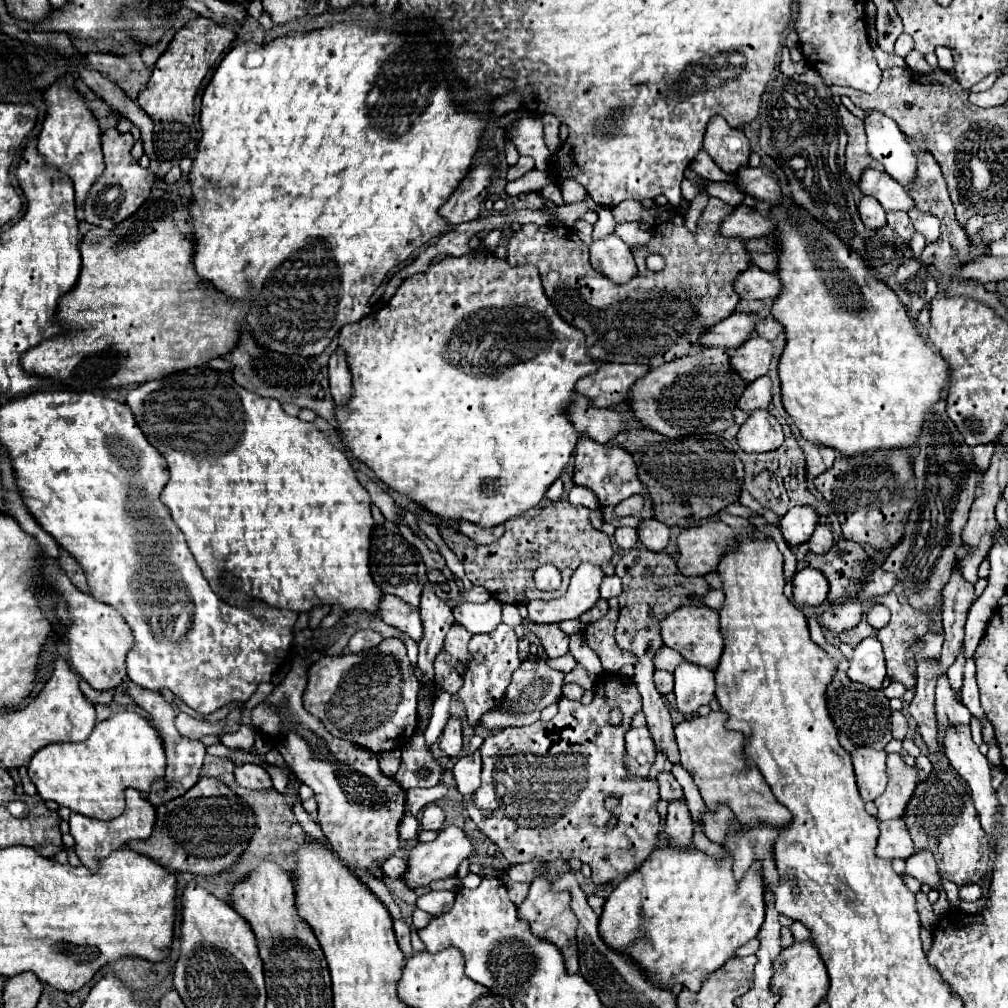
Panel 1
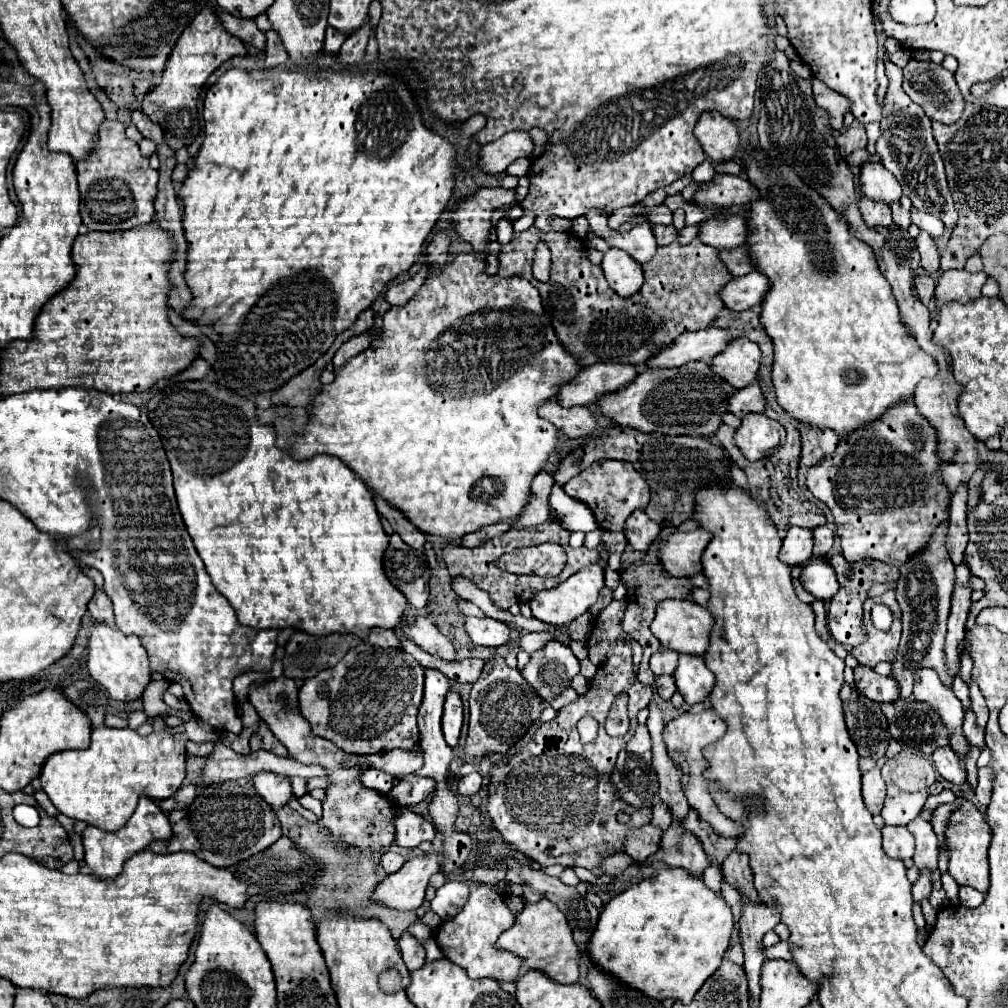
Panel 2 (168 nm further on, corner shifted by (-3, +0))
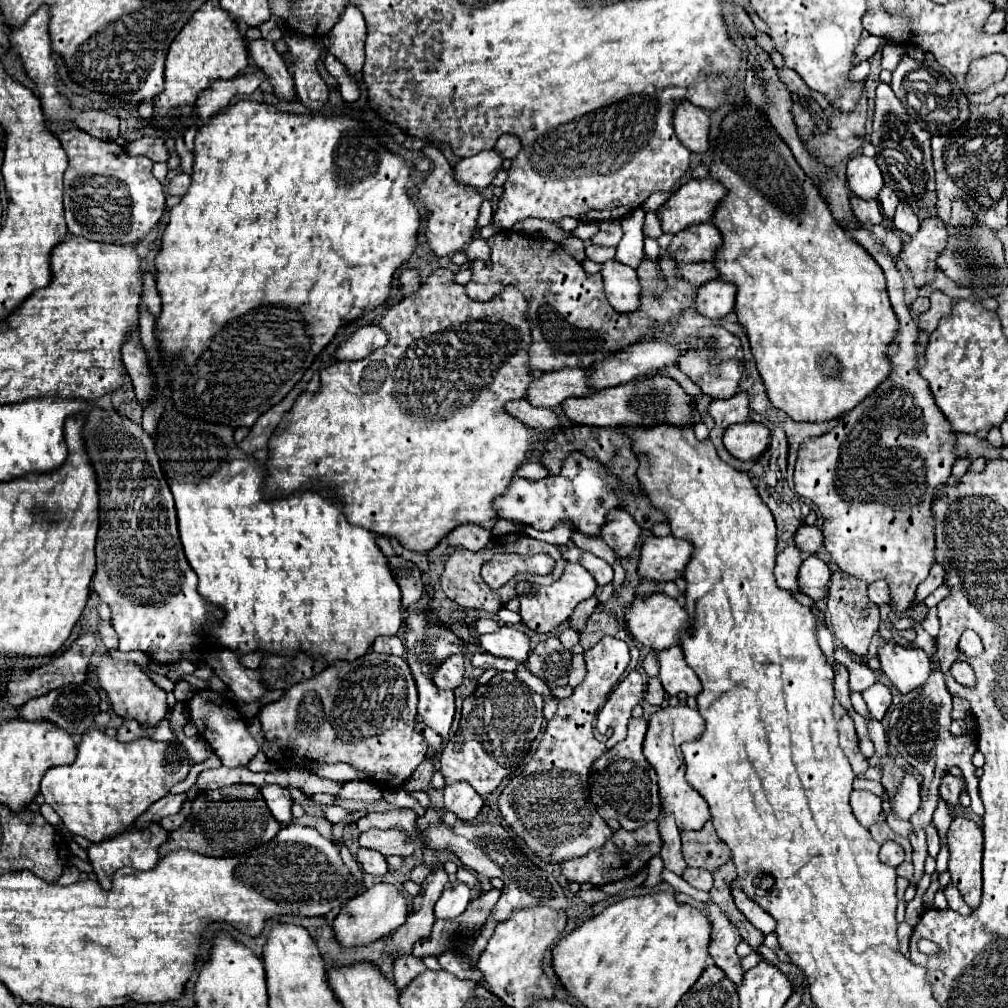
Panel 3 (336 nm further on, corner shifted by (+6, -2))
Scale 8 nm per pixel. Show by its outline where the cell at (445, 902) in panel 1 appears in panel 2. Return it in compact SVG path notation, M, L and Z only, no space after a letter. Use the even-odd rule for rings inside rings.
M451 880L437 890L437 896L431 900L431 910L439 914L443 920L451 920L453 916L457 916L457 912L461 912L467 898L469 898L469 882Z

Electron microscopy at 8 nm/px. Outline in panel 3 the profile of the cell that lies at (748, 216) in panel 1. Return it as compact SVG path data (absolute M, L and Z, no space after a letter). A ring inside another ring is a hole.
M704 222L680 230L668 248L672 250L676 262L704 262L712 260L720 246L720 230L712 222Z

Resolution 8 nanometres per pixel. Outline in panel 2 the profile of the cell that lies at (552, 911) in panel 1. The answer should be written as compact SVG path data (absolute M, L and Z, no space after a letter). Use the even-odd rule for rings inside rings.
M549 900L525 904L525 910L515 918L515 924L497 940L497 950L513 952L523 960L519 976L523 976L527 970L543 970L551 980L559 984L573 984L579 978L579 954L577 944L573 942L573 932L563 912Z

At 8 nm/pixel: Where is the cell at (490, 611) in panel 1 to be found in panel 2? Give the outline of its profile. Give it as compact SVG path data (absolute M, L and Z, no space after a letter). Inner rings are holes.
M467 618L465 628L467 628L467 634L471 636L473 644L487 646L487 648L499 648L499 646L509 644L511 628L505 622L501 622L501 620Z

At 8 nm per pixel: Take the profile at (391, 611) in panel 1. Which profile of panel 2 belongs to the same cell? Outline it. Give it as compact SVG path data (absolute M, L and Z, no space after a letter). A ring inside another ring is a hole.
M419 616L413 624L405 626L403 632L407 638L411 638L415 644L419 644L425 652L429 652L441 660L447 660L447 662L455 660L455 644L447 636L443 636L429 622L429 618Z

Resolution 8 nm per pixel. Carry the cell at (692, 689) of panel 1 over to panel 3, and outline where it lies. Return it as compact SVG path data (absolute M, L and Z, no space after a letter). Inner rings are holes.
M672 646L668 650L658 652L660 658L660 682L664 690L670 696L676 696L684 692L686 696L698 696L700 694L700 680L696 672L686 664L684 652L680 646Z

